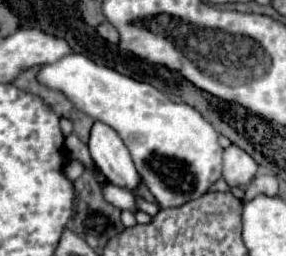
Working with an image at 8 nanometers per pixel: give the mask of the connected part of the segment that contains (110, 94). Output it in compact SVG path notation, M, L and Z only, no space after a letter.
M79 53L65 55L57 63L45 65L39 73L39 81L51 89L63 91L77 109L119 133L143 185L151 191L161 209L181 207L187 201L199 199L221 179L223 147L219 145L219 133L191 105L173 103L153 85L97 65Z

